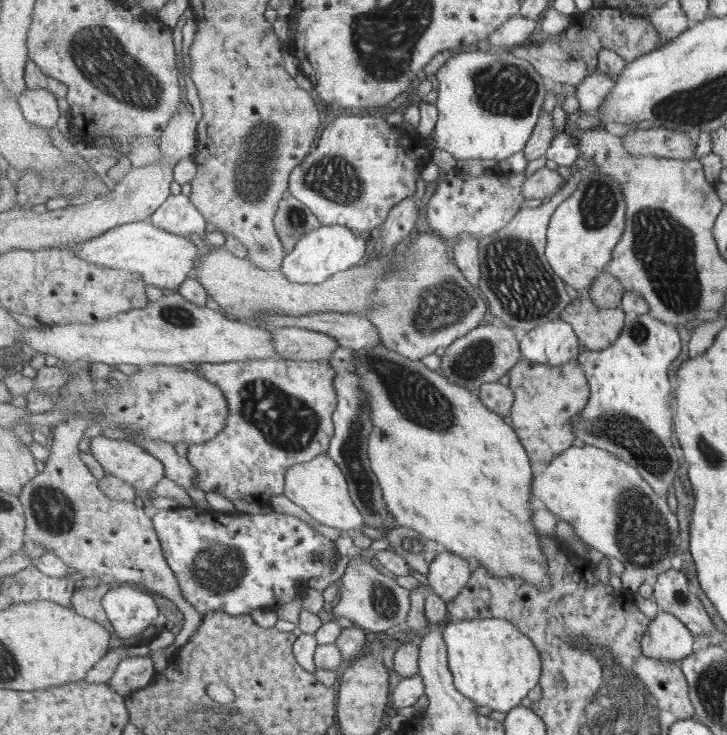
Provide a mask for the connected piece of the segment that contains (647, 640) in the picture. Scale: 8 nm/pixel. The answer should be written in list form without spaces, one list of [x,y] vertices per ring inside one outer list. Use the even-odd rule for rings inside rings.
[[[659,611],[642,640],[643,653],[655,659],[669,659],[682,664],[693,653],[695,635],[675,615]]]

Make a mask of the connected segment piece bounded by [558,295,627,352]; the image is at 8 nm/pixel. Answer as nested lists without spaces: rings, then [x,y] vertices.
[[[584,295],[579,300],[572,301],[558,318],[573,325],[574,331],[585,348],[601,352],[601,350],[609,348],[621,336],[621,332],[625,328],[627,314],[622,307],[599,308],[593,304],[593,298]]]

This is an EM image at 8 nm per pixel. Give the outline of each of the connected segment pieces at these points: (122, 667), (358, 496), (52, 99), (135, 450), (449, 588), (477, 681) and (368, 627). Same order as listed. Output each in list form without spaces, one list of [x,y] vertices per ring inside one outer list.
[[[155,644],[149,646],[149,652],[143,656],[122,658],[116,663],[115,671],[108,684],[125,697],[142,690],[154,681],[155,668],[153,653]]]
[[[352,369],[339,370],[333,385],[337,389],[339,402],[334,414],[335,436],[327,454],[338,463],[346,475],[351,499],[365,518],[363,526],[382,530],[391,513],[389,513],[382,487],[372,470],[369,458],[369,437],[374,429],[371,422],[374,415],[369,404],[369,394],[365,392],[365,386],[361,388],[361,376]]]
[[[43,87],[26,88],[19,96],[19,104],[26,120],[39,128],[56,127],[61,118],[59,99]]]
[[[100,434],[92,438],[90,448],[97,461],[109,474],[125,480],[136,491],[143,490],[150,494],[152,489],[166,477],[166,468],[161,460],[133,440],[106,438]]]
[[[442,549],[427,574],[431,591],[446,604],[452,602],[469,582],[474,567],[472,561]]]
[[[451,619],[442,624],[442,629],[455,686],[478,706],[508,713],[540,685],[544,668],[540,651],[533,640],[510,620]]]
[[[355,555],[350,559],[341,585],[338,587],[340,601],[331,611],[331,615],[347,618],[355,626],[359,625],[367,632],[385,632],[392,626],[404,626],[412,606],[410,590],[399,585],[397,578],[383,574],[371,559]]]

